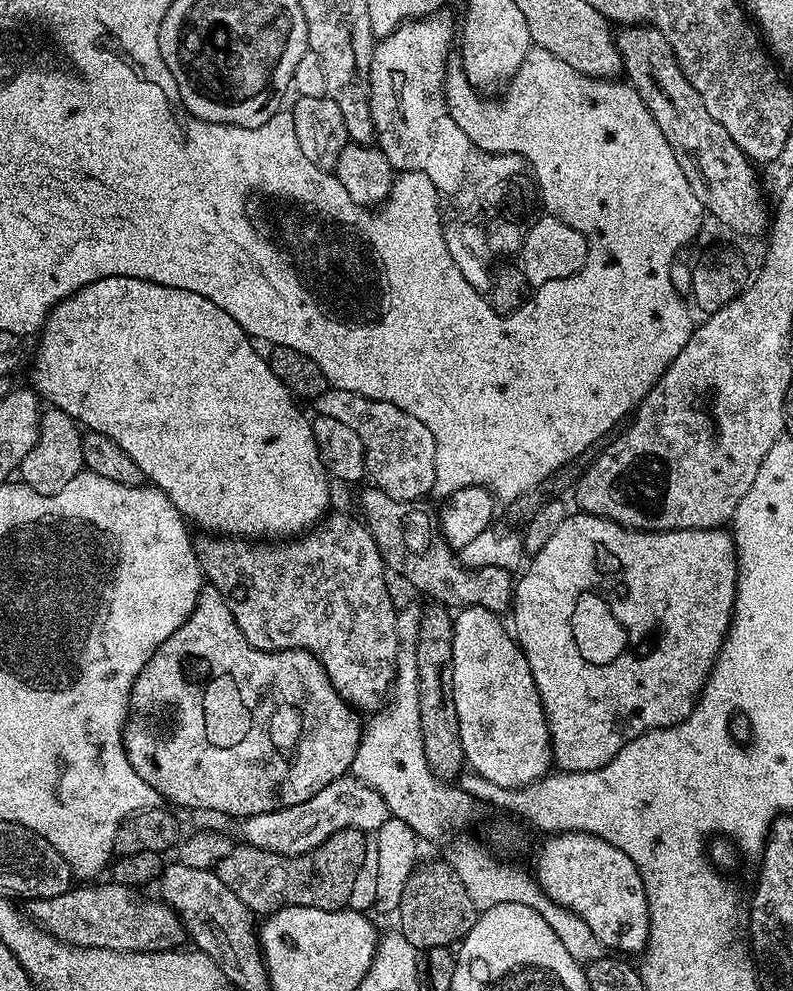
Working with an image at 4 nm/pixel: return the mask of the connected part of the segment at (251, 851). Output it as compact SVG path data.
M357 828L338 830L322 846L310 850L301 856L279 856L276 852L267 852L246 843L236 846L214 867L219 878L253 914L271 914L279 908L302 906L314 910L338 912L348 908L350 889L358 869L366 858L366 846L370 840Z

